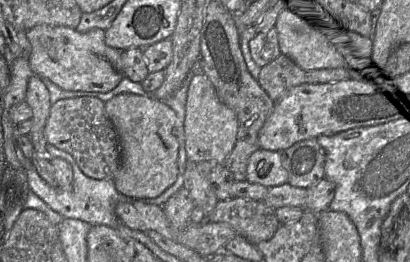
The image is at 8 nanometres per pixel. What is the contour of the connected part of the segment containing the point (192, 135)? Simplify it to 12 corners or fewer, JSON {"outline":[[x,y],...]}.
{"outline":[[203,72],[187,90],[185,148],[196,163],[224,164],[236,114]]}

